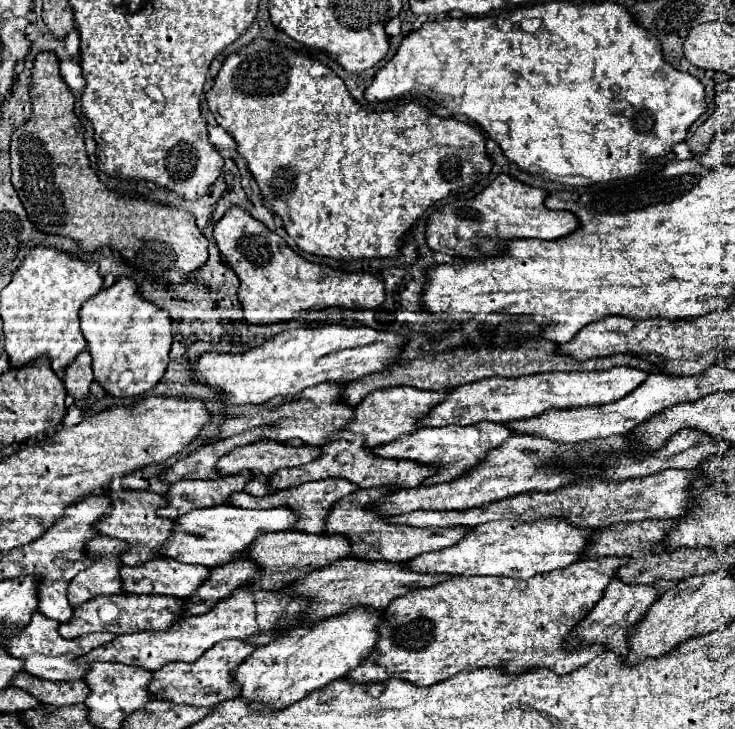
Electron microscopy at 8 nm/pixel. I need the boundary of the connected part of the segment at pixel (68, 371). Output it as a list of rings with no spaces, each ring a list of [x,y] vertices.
[[[83,350],[67,368],[65,368],[65,388],[67,394],[75,400],[81,400],[85,394],[89,394],[89,386],[93,382],[93,370],[91,370],[91,356],[87,350]]]

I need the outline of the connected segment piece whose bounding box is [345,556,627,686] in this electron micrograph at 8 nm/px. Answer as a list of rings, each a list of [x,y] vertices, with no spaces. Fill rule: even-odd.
[[[583,558],[567,568],[553,570],[549,574],[539,574],[529,580],[505,578],[505,576],[471,576],[453,580],[445,580],[431,588],[419,588],[405,596],[399,596],[385,608],[385,628],[381,628],[381,640],[377,640],[377,652],[345,676],[349,682],[371,684],[385,682],[389,678],[401,678],[415,686],[431,686],[443,682],[457,672],[463,670],[479,670],[479,668],[499,668],[507,674],[521,674],[533,668],[549,668],[555,674],[569,674],[595,656],[603,652],[603,646],[577,646],[577,652],[565,652],[563,644],[571,628],[581,622],[601,600],[605,586],[609,584],[615,570],[625,564],[627,558]]]

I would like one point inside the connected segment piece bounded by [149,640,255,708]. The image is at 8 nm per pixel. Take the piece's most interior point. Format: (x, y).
(207, 682)

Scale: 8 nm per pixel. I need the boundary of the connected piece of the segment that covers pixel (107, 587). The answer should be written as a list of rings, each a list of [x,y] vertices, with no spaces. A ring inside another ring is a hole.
[[[97,558],[87,570],[79,572],[67,588],[67,598],[71,606],[79,606],[97,594],[117,594],[121,590],[121,576],[119,576],[121,562],[117,558]]]

